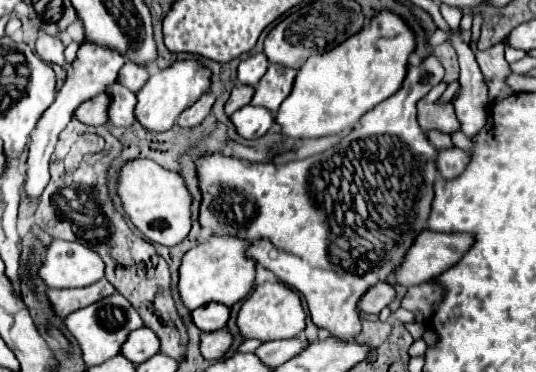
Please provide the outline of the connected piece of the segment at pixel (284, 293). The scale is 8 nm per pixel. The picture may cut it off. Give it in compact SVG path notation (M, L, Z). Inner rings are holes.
M261 283L241 305L237 325L245 339L261 339L263 342L295 337L306 325L306 313L300 297L285 283ZM263 309L269 309L263 313Z

